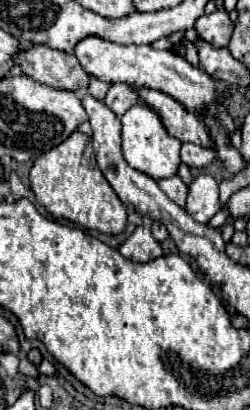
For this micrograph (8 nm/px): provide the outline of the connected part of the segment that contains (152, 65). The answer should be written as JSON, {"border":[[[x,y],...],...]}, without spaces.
{"border":[[[85,37],[75,45],[75,57],[81,67],[107,83],[127,83],[133,87],[149,87],[171,95],[175,101],[183,103],[189,111],[201,113],[203,107],[211,107],[219,101],[219,91],[213,77],[209,77],[201,67],[193,67],[185,57],[175,51],[157,51],[151,45],[119,45],[101,37]]]}

